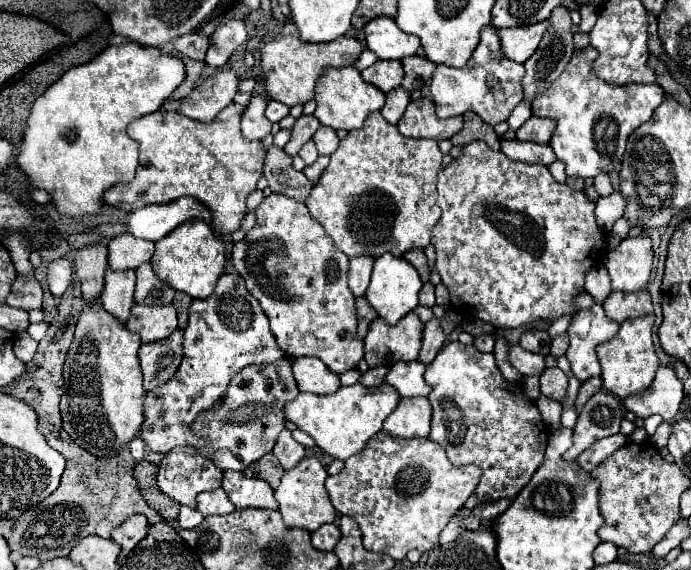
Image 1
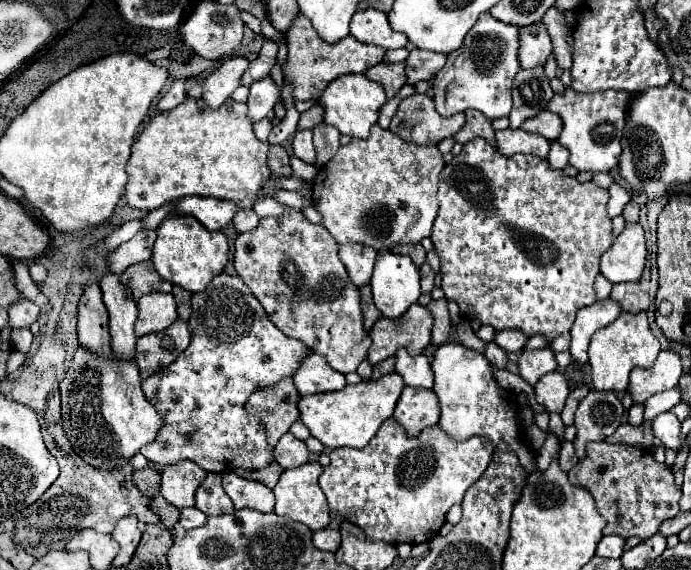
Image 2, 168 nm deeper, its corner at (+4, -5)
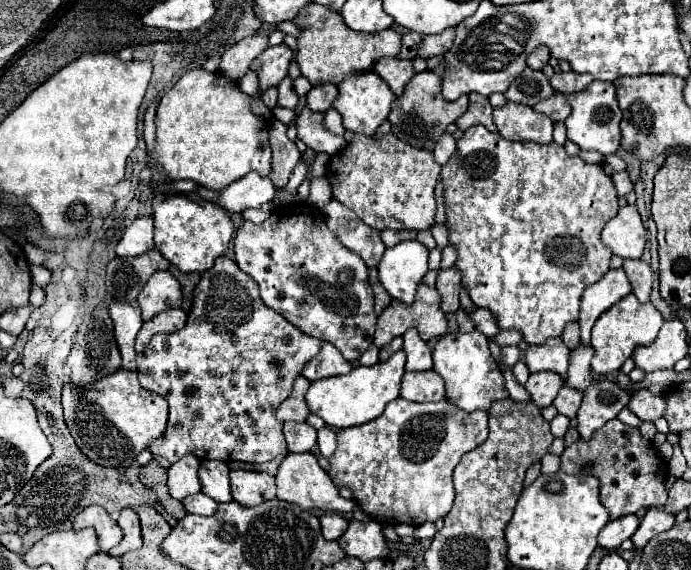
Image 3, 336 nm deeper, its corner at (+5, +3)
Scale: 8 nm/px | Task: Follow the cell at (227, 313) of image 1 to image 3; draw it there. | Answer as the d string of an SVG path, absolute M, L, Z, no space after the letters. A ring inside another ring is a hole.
M220 256L214 264L214 268L206 270L198 282L198 286L194 288L194 302L192 302L192 310L188 314L188 322L186 326L180 330L180 332L174 332L174 334L156 334L152 336L150 344L144 348L144 352L140 352L136 356L138 360L138 376L140 376L140 386L144 390L150 390L150 392L156 392L158 396L166 398L168 404L170 404L170 418L168 418L168 426L162 434L162 438L156 438L154 442L150 442L148 450L154 454L154 456L164 456L168 462L176 462L180 460L184 454L194 454L196 458L200 460L222 460L222 462L232 462L232 460L238 460L238 462L250 462L250 464L256 464L256 462L268 462L268 460L274 460L276 456L280 454L288 454L286 450L286 440L284 440L284 434L282 434L282 424L274 418L274 412L276 408L280 406L280 402L284 402L290 392L292 392L292 384L294 384L294 378L302 372L304 364L316 356L316 352L320 350L320 344L322 340L318 338L312 338L312 336L306 336L304 332L300 332L296 326L292 326L288 320L284 320L278 312L274 312L272 308L268 308L262 298L260 298L260 292L258 292L258 286L256 282L244 274L238 264L234 260L230 260L228 256Z

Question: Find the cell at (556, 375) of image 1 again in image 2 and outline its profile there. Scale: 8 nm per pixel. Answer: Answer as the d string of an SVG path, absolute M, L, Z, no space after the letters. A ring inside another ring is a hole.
M549 372L535 386L535 398L547 412L561 412L569 394L569 382L561 372Z

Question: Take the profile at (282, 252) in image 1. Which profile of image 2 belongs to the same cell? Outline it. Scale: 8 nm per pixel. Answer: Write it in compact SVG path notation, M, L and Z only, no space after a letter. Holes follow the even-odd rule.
M289 208L287 214L277 218L263 218L255 230L239 234L235 240L233 264L241 280L251 288L251 292L263 304L273 324L285 336L297 338L313 352L323 354L331 368L335 368L341 374L355 372L355 368L367 358L371 338L363 328L359 288L355 288L343 262L339 260L337 242L331 238L327 228L305 220L305 216L299 210Z

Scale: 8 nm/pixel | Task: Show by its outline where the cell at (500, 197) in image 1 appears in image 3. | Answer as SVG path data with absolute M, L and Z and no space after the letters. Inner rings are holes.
M474 126L470 128L458 142L456 142L456 152L452 154L452 158L442 166L442 198L444 198L444 208L446 208L446 228L448 228L448 242L450 246L456 250L458 260L456 260L456 270L460 270L464 274L464 282L462 288L468 290L472 302L478 308L486 308L490 310L500 328L504 330L518 330L524 334L524 340L528 344L542 344L546 338L552 336L560 336L564 324L574 322L578 318L578 308L580 308L580 296L584 292L584 288L588 288L590 284L598 282L610 266L610 252L606 252L606 246L600 240L600 232L606 226L608 220L612 220L618 212L618 196L614 190L614 184L610 180L610 176L602 170L600 164L586 164L582 162L578 156L568 156L564 146L558 146L554 142L540 146L534 142L510 142L504 140L498 132L488 132L482 126Z

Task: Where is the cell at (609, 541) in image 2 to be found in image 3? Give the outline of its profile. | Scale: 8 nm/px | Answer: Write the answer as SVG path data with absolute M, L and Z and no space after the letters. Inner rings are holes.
M622 516L622 520L608 522L600 534L598 534L598 544L608 550L616 550L624 540L632 538L632 534L638 528L638 518L636 516Z

